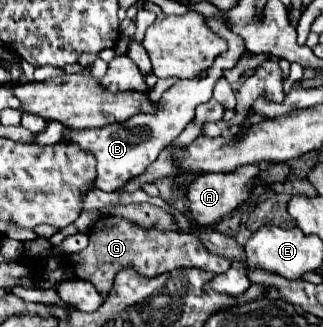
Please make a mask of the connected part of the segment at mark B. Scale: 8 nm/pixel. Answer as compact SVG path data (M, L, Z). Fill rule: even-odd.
M207 17L205 19L209 29L219 35L221 39L227 41L229 51L219 55L213 63L213 67L207 71L207 77L203 79L189 79L189 81L177 81L171 89L165 91L165 95L159 99L159 103L169 103L169 107L157 109L155 113L137 113L131 119L123 121L123 123L113 123L113 125L105 125L101 129L85 129L85 131L73 131L73 129L65 129L65 139L77 143L81 149L91 151L97 159L97 179L95 179L95 187L101 191L117 191L123 185L127 185L133 177L141 175L155 159L157 155L169 147L169 143L173 143L177 139L177 135L187 127L187 123L195 117L195 107L199 103L205 103L211 99L211 91L217 79L223 77L223 71L229 71L235 67L235 63L247 53L247 47L243 43L243 39L233 33L227 27L227 19L223 17Z

